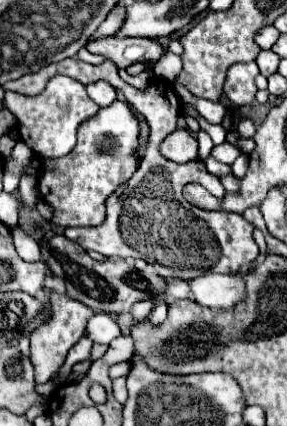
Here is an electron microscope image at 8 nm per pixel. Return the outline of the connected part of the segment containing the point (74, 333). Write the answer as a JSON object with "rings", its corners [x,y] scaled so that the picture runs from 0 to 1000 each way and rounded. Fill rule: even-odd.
{"rings":[[[195,683],[174,688],[174,739],[132,772],[105,782],[105,847],[118,857],[125,899],[160,899],[195,880],[195,871],[230,847],[230,833],[251,819],[251,810],[293,786],[300,758],[321,739],[328,730],[293,711],[272,711],[237,692],[209,692]]]}

